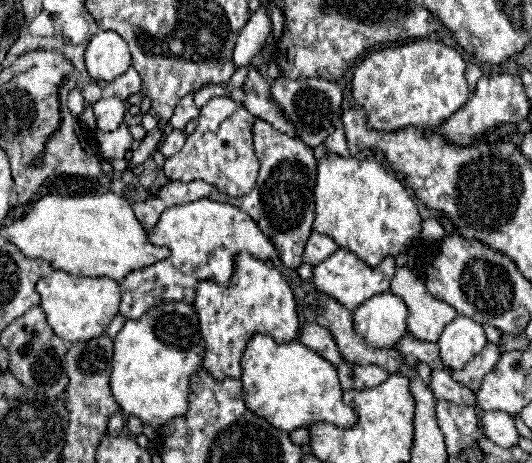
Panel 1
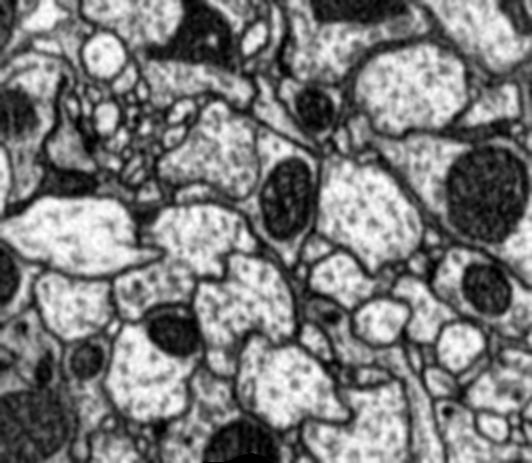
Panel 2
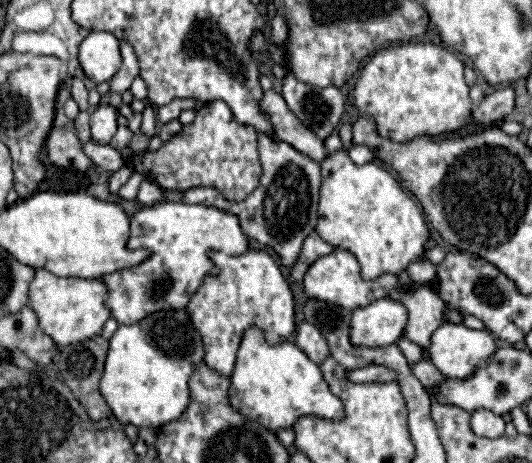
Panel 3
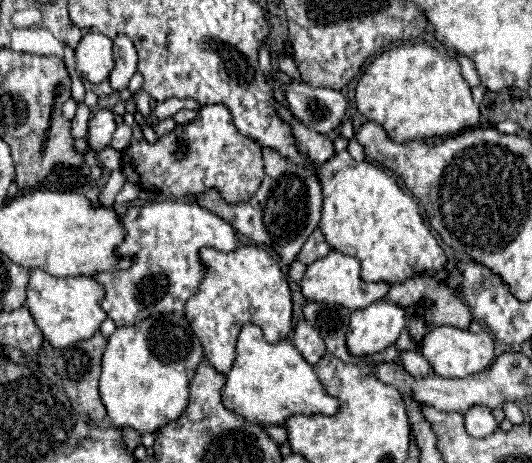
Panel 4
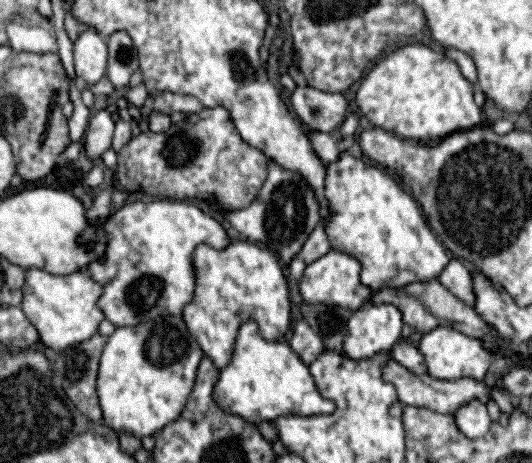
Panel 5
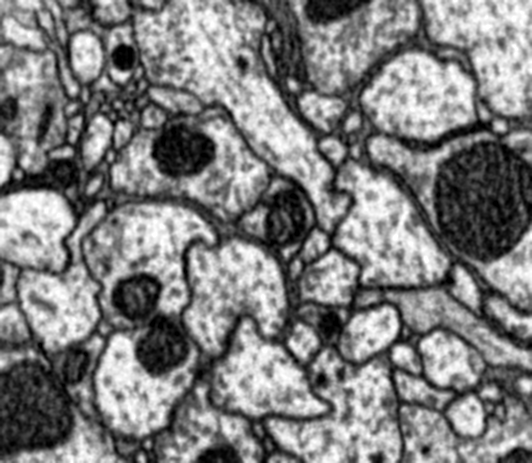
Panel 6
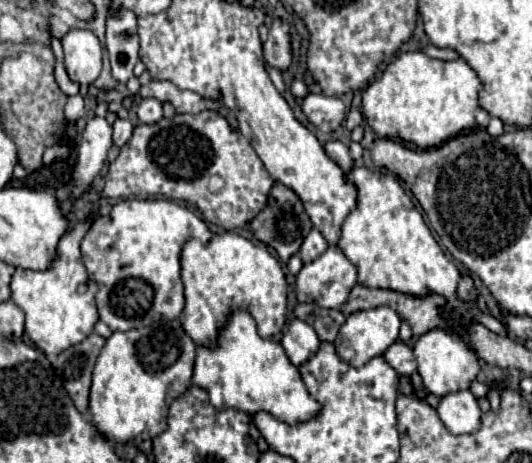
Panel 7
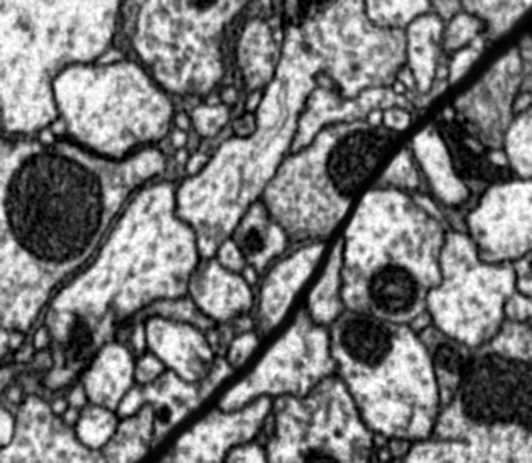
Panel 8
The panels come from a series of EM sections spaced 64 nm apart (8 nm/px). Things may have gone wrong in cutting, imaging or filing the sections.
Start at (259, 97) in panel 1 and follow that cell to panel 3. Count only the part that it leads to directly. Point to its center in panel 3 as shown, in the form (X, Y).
(287, 129)

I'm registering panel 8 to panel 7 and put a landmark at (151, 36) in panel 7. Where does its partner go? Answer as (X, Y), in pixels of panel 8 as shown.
(393, 48)

